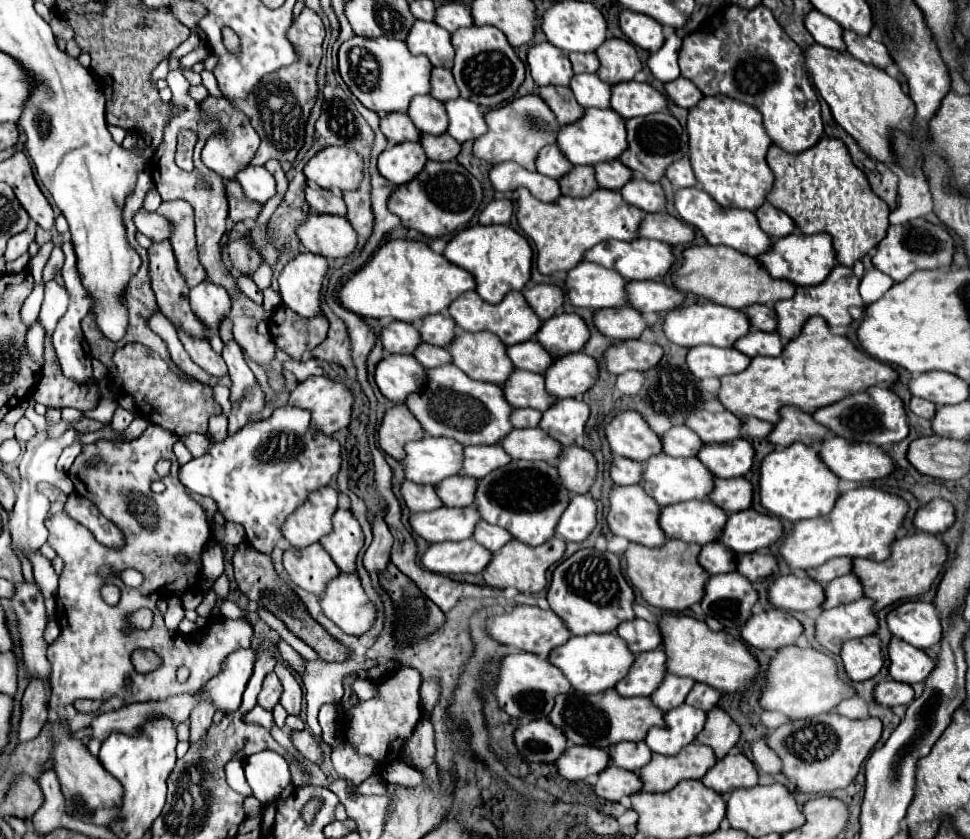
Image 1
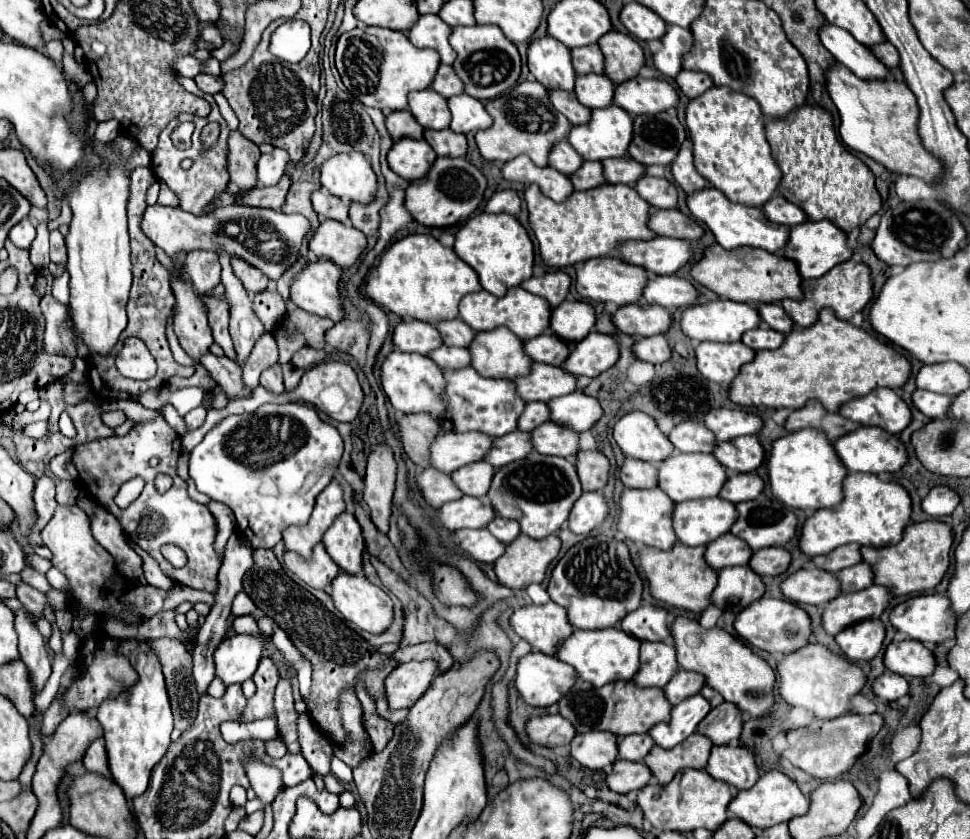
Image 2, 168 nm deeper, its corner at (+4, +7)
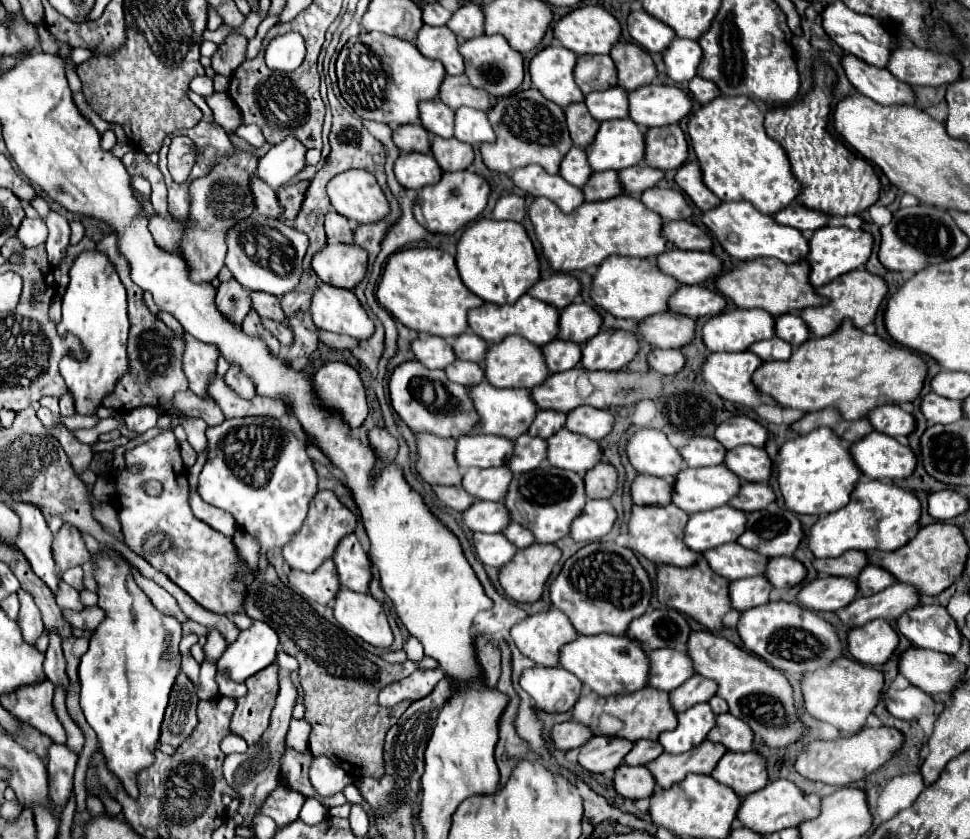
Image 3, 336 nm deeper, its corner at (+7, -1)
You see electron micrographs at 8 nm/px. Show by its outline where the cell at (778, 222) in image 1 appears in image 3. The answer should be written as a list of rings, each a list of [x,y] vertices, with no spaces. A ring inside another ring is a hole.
[[[793,202],[791,206],[787,206],[785,210],[777,212],[773,216],[779,224],[783,226],[791,226],[791,228],[799,228],[801,232],[813,232],[817,228],[823,228],[829,224],[831,216],[819,212],[819,210],[811,210],[811,208],[805,208],[803,204],[799,202]]]

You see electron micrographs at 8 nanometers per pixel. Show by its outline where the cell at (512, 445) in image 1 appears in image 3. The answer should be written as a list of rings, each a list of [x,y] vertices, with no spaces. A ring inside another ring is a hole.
[[[567,428],[559,430],[551,440],[547,440],[547,444],[549,444],[547,460],[553,466],[577,472],[581,476],[601,460],[599,442],[583,434],[569,432]]]

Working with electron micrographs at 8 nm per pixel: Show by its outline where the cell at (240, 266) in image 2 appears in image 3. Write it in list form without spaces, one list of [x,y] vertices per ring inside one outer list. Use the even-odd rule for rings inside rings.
[[[251,292],[251,306],[255,306],[255,310],[259,310],[261,318],[269,318],[281,324],[289,324],[287,316],[281,310],[279,298],[273,294],[263,294],[263,292]]]

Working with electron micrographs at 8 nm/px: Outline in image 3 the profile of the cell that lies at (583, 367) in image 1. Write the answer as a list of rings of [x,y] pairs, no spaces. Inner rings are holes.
[[[605,330],[583,344],[579,366],[587,370],[619,370],[639,352],[639,338],[625,330]]]

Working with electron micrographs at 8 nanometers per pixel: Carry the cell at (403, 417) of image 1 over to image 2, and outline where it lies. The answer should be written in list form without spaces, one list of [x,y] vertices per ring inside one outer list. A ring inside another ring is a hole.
[[[426,412],[404,414],[396,420],[398,436],[402,440],[406,456],[422,468],[428,468],[428,446],[434,440],[434,434],[440,432],[438,422]]]

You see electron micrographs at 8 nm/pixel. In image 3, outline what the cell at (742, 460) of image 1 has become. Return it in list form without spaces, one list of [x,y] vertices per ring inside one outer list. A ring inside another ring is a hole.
[[[737,446],[725,456],[725,466],[747,482],[765,482],[773,474],[773,462],[763,448]]]

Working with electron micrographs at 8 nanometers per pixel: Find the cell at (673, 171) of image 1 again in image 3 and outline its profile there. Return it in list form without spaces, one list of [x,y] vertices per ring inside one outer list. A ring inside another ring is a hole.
[[[687,162],[679,168],[675,182],[687,192],[687,196],[703,210],[713,210],[721,204],[721,200],[705,186],[703,178],[701,178],[701,168],[697,162]]]

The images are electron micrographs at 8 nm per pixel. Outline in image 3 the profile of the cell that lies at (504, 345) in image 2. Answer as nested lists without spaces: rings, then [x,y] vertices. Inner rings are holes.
[[[511,336],[499,342],[499,346],[491,346],[485,358],[485,378],[497,388],[535,388],[543,384],[549,376],[549,368],[545,364],[543,352],[539,346],[533,346],[525,338]]]

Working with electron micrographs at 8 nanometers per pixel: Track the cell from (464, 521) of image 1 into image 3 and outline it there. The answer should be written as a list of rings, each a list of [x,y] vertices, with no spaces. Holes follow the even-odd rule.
[[[477,500],[463,512],[463,522],[473,532],[501,532],[511,524],[511,514],[503,502]]]

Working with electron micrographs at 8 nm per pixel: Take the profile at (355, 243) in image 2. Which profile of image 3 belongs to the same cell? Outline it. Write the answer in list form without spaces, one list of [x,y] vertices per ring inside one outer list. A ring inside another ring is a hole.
[[[327,244],[313,258],[313,270],[331,286],[353,290],[367,272],[367,252],[357,244]]]

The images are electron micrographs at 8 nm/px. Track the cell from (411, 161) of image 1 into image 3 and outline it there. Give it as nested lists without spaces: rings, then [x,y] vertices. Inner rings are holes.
[[[401,154],[395,162],[395,176],[399,184],[409,190],[421,190],[423,186],[437,184],[441,178],[441,168],[431,154]]]

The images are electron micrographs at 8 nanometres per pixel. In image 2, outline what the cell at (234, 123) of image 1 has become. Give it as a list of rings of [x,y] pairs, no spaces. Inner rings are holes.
[[[232,130],[228,136],[228,174],[230,182],[234,182],[242,192],[254,188],[254,162],[258,162],[260,150],[250,140],[246,140],[240,130]]]

